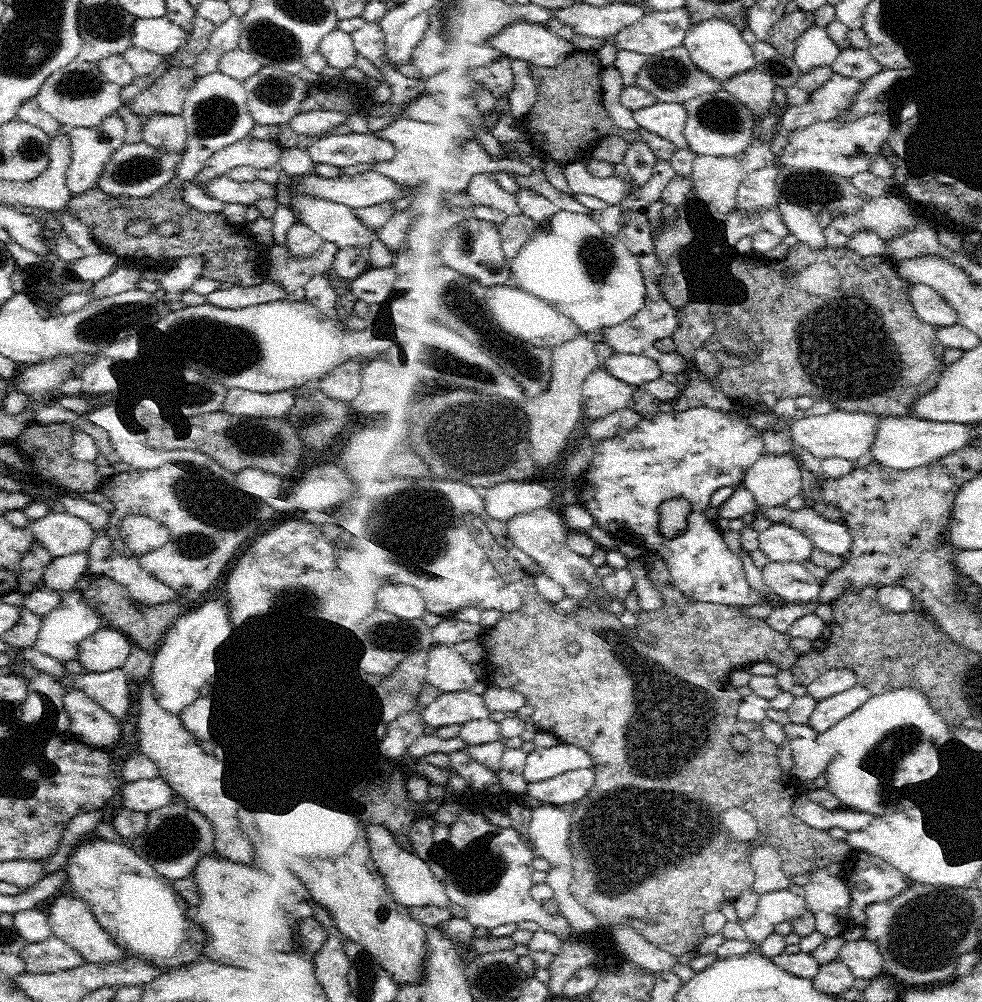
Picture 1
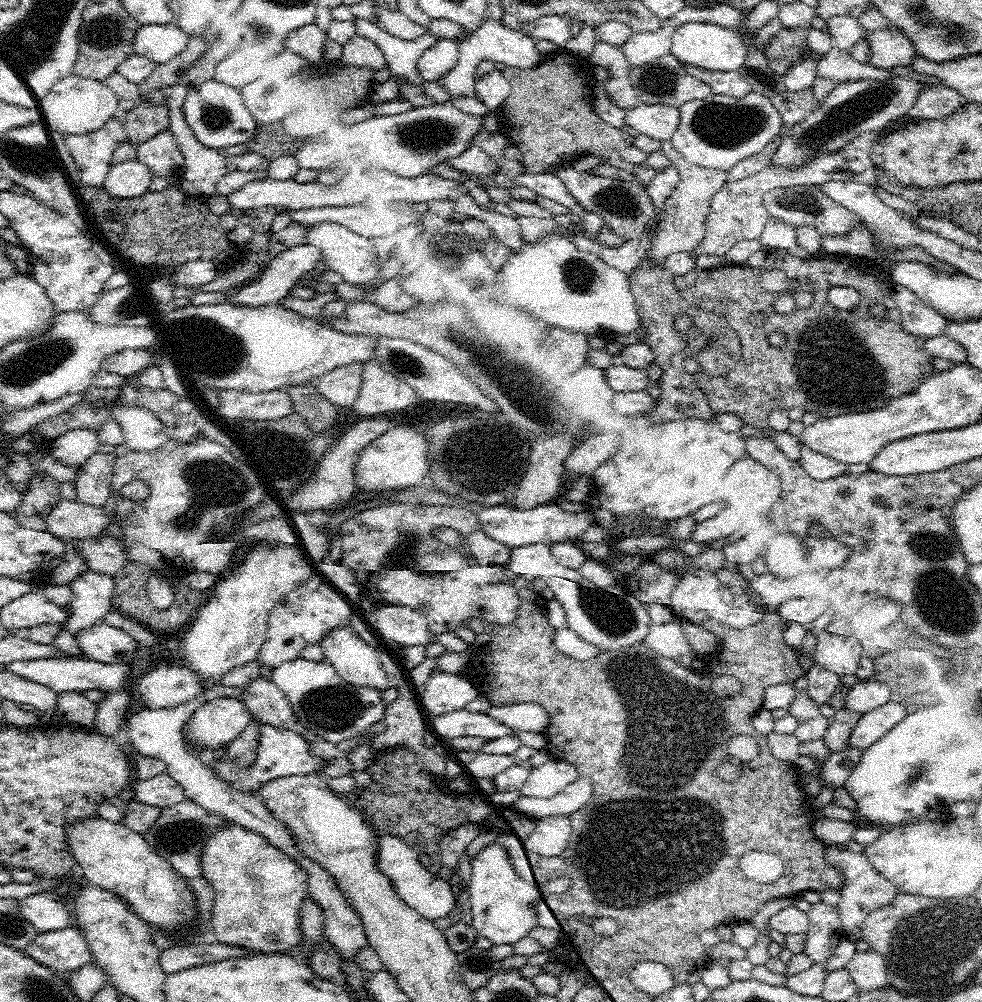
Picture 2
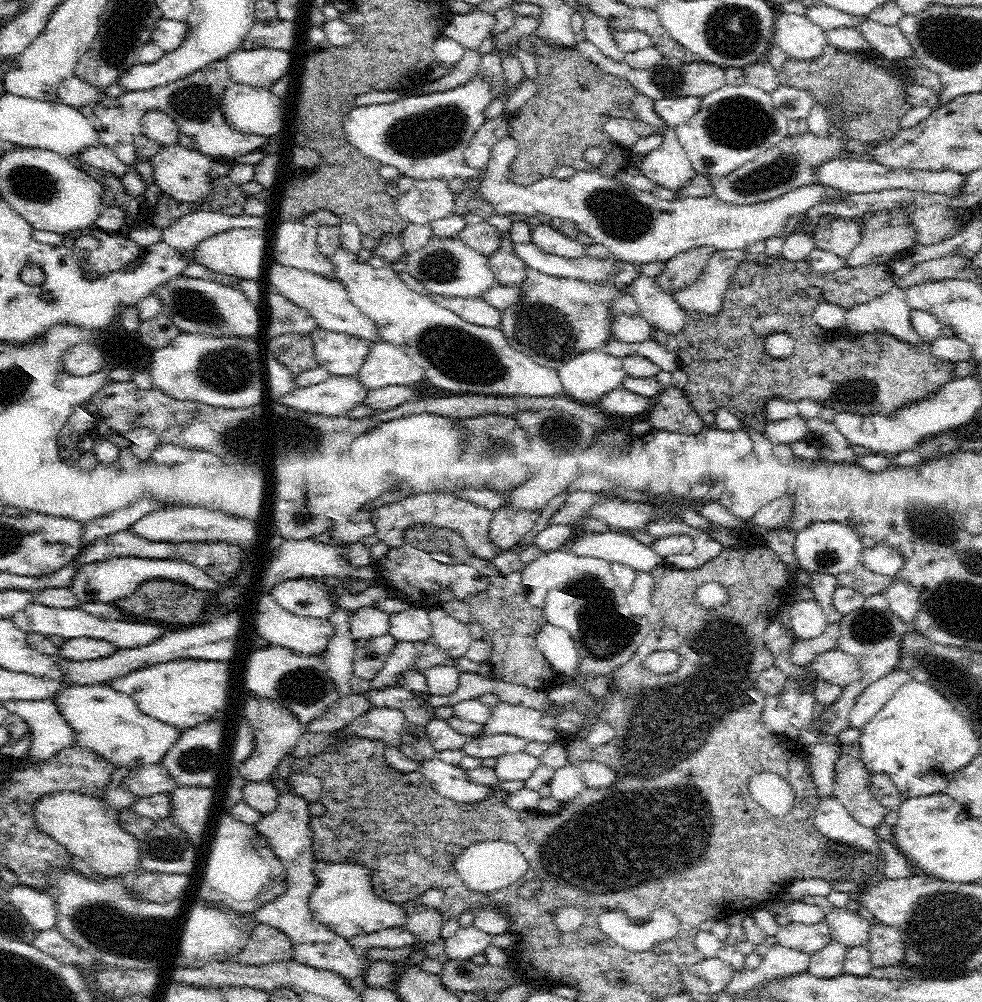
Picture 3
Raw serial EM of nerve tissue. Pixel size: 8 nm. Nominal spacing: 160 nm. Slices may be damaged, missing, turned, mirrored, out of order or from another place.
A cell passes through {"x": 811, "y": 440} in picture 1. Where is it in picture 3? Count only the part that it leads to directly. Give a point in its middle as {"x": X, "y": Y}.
{"x": 958, "y": 401}

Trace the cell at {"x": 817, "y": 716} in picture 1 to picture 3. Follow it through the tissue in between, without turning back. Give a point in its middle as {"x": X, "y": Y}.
{"x": 877, "y": 696}

